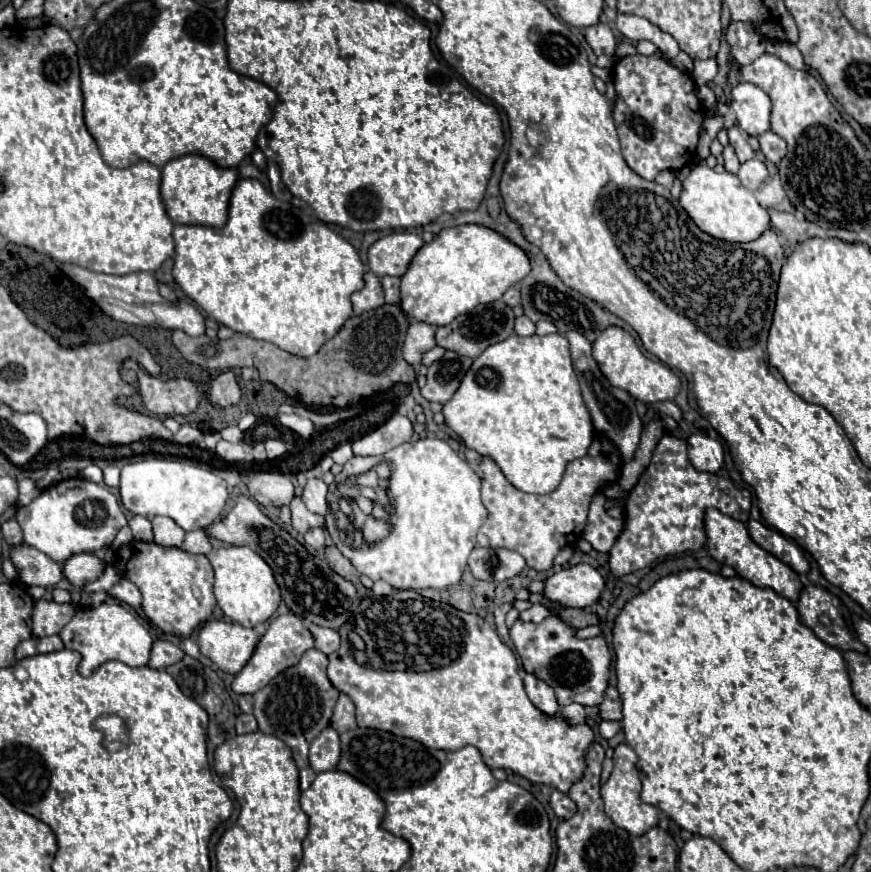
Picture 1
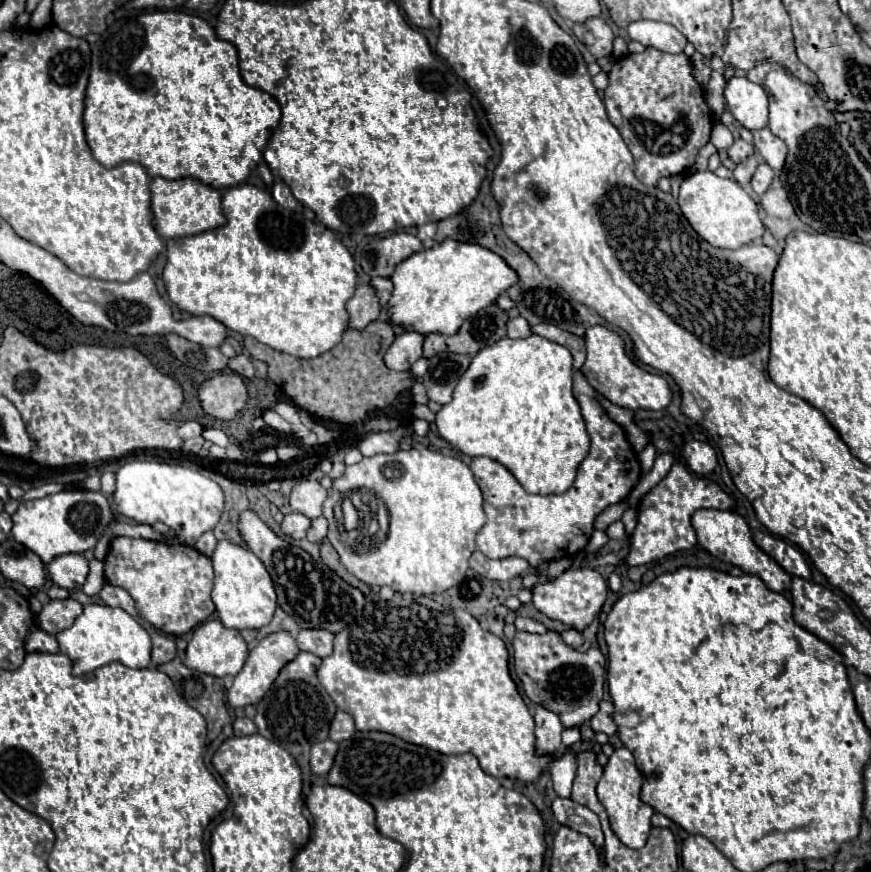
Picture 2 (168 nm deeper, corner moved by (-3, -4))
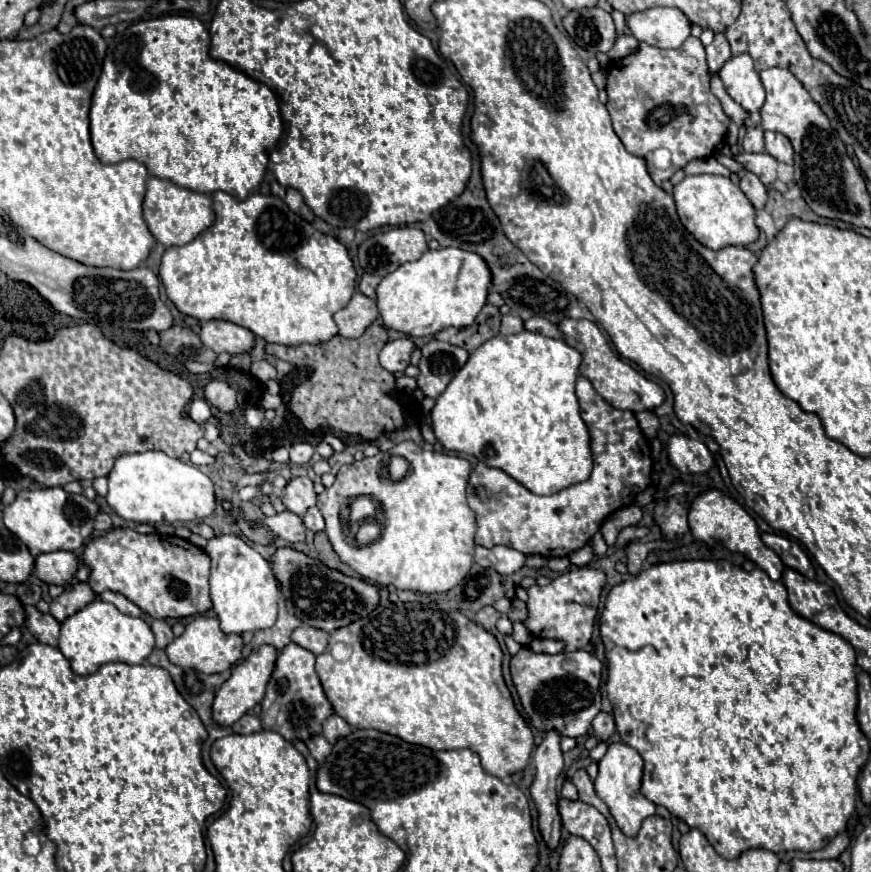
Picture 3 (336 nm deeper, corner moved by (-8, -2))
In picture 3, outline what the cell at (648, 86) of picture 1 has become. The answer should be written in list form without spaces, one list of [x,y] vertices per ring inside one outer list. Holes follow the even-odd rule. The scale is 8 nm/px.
[[[688,36],[688,40],[676,50],[662,50],[662,48],[642,42],[634,54],[630,54],[622,60],[616,60],[608,72],[606,108],[612,116],[614,132],[618,134],[618,138],[622,140],[624,148],[630,154],[640,156],[648,162],[648,174],[652,176],[652,180],[658,186],[664,180],[668,180],[676,170],[684,168],[690,160],[712,156],[712,152],[716,152],[716,146],[722,144],[726,138],[730,118],[724,114],[720,100],[710,92],[710,76],[712,76],[712,72],[708,70],[704,46],[702,46],[700,38],[694,38],[694,36]],[[658,148],[666,148],[672,154],[670,168],[666,168],[666,170],[656,168],[652,162],[652,154]]]

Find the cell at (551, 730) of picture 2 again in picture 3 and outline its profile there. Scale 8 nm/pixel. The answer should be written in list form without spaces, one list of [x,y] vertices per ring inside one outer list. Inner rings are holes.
[[[548,732],[542,744],[534,752],[536,778],[530,788],[532,800],[538,810],[538,828],[542,840],[550,850],[560,846],[560,816],[558,816],[558,794],[556,794],[556,778],[564,768],[562,750],[560,750],[560,734]]]

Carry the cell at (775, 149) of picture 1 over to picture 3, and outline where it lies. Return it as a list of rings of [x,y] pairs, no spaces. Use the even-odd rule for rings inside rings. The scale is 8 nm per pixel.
[[[764,132],[764,138],[766,138],[766,152],[770,156],[774,156],[778,162],[794,164],[794,150],[792,150],[790,140],[784,134],[780,134],[780,132]]]

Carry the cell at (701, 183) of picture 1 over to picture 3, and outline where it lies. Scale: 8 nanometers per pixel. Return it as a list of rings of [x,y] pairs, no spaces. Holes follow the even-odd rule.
[[[714,174],[686,176],[674,186],[672,196],[680,222],[706,248],[722,250],[726,246],[748,246],[750,242],[758,240],[758,228],[754,224],[756,210],[744,192],[730,182],[730,178]]]

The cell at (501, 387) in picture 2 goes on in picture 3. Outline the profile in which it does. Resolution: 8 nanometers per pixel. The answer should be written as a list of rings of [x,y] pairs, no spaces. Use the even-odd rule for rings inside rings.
[[[534,332],[494,336],[476,348],[464,368],[456,372],[448,388],[434,400],[432,428],[436,440],[450,452],[476,456],[490,468],[500,468],[534,494],[554,494],[584,482],[592,472],[590,434],[580,418],[574,384],[582,356],[562,340]]]

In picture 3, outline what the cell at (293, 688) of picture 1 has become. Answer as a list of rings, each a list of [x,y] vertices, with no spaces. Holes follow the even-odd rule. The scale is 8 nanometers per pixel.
[[[286,644],[278,658],[266,694],[262,698],[262,728],[282,734],[286,740],[308,740],[314,734],[322,732],[322,722],[332,716],[332,706],[324,696],[322,684],[314,670],[314,654],[300,648],[298,644]]]

